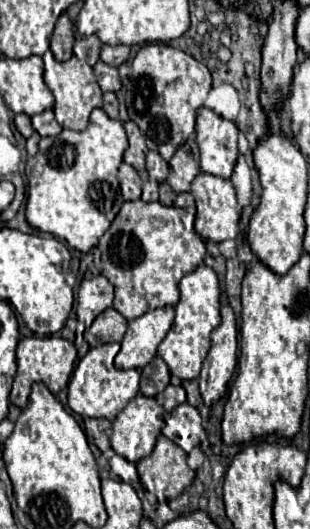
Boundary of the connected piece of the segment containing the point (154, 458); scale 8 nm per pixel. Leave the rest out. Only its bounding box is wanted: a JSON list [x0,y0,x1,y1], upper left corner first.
[136,435,194,503]

